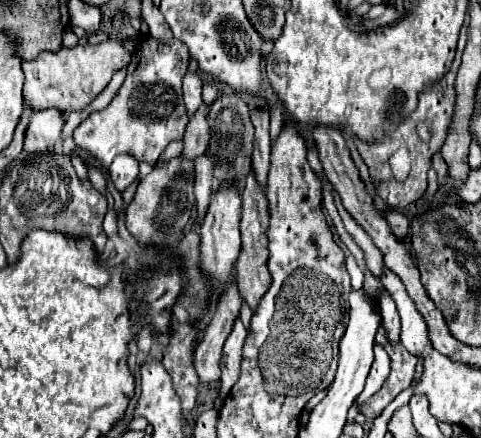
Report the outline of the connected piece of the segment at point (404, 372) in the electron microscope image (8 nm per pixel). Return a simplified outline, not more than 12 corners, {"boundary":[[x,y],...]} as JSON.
{"boundary":[[382,326],[376,344],[390,356],[382,388],[360,406],[368,420],[410,388],[416,356],[392,344]]}

